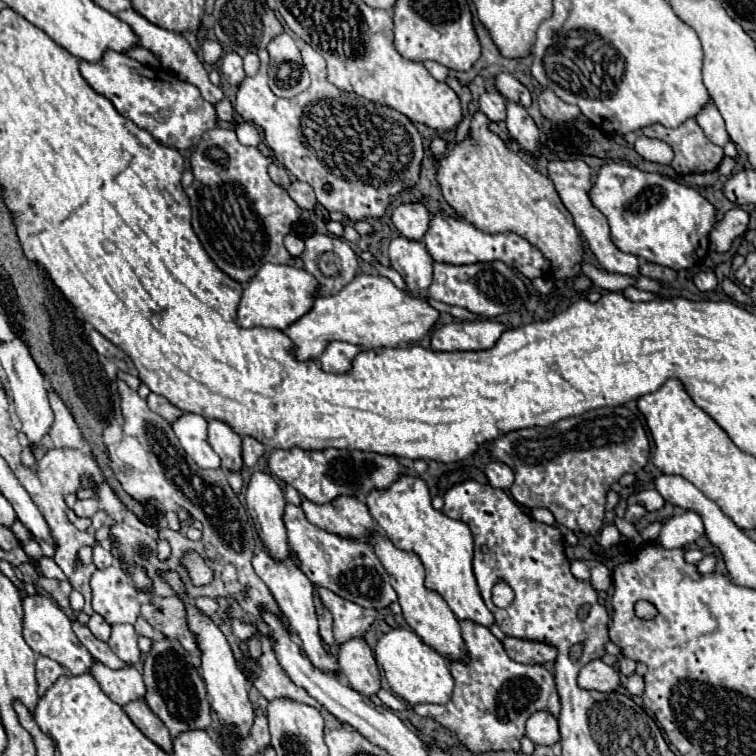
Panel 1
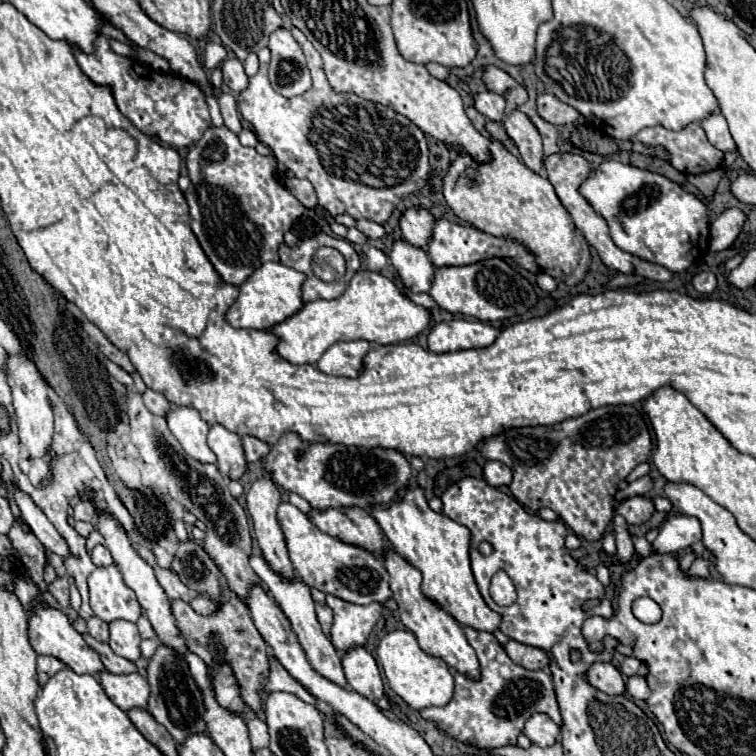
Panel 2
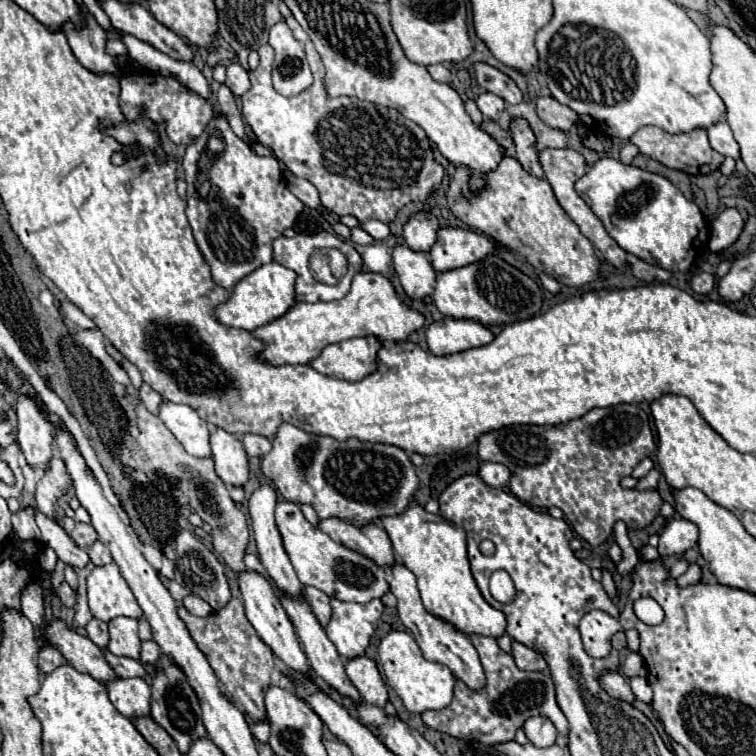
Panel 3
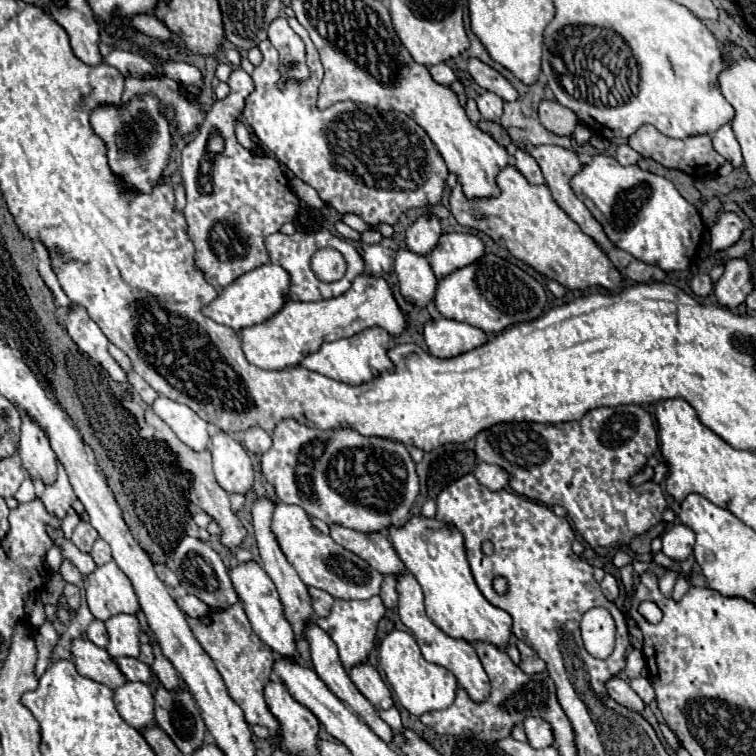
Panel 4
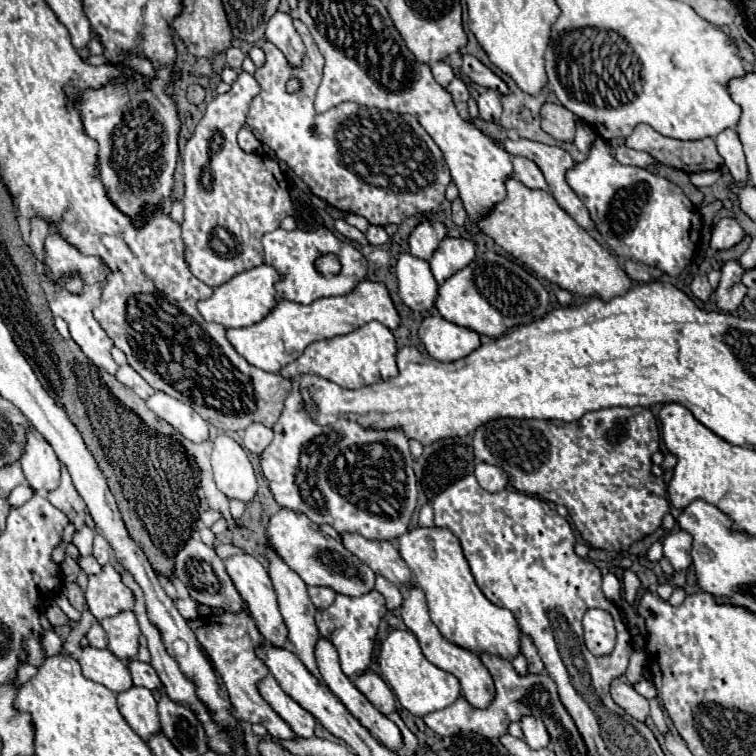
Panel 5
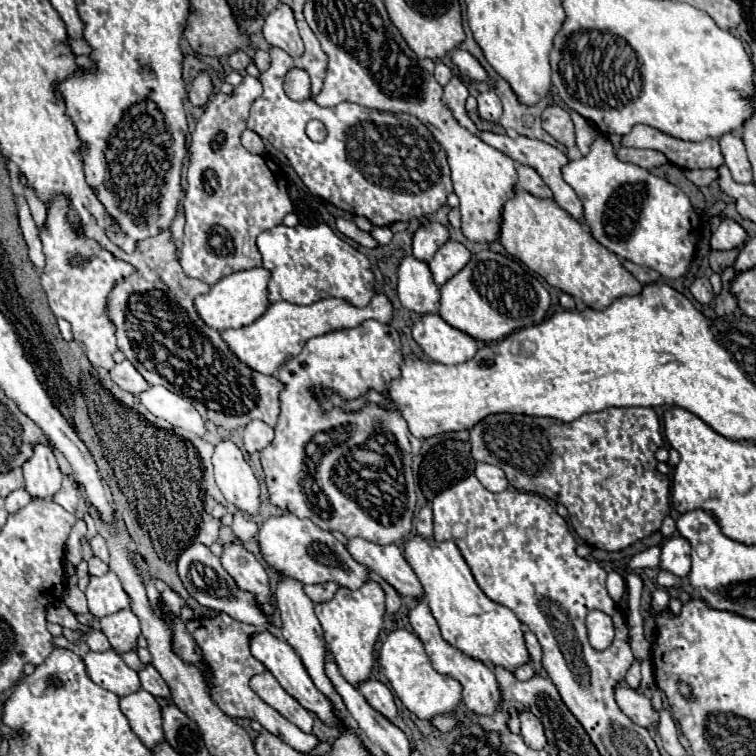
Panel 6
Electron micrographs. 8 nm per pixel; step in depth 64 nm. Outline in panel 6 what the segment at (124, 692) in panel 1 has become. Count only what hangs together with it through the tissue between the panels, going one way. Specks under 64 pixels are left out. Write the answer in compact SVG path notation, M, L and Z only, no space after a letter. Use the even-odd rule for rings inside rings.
M134 692L130 696L120 698L120 708L130 720L132 732L140 738L140 742L154 750L156 744L164 742L164 732L162 732L162 714L160 714L160 704L156 698L146 692Z

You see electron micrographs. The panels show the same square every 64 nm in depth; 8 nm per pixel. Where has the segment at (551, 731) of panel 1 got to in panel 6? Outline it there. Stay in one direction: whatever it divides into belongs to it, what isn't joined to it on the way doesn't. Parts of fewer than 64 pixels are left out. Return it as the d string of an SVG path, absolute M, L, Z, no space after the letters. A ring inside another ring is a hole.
M522 712L520 722L522 722L522 732L520 734L522 734L524 742L534 750L544 748L546 746L546 736L544 736L544 728L542 728L540 720L532 712Z

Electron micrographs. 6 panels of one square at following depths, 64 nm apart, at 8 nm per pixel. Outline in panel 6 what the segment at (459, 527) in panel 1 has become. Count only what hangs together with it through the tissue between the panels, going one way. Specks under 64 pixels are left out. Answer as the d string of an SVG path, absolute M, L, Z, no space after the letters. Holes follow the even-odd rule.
M414 536L406 542L404 558L420 578L424 586L424 598L440 626L444 640L450 646L486 666L500 666L510 672L524 664L532 664L522 634L522 622L510 608L492 602L480 590L454 542L436 542Z

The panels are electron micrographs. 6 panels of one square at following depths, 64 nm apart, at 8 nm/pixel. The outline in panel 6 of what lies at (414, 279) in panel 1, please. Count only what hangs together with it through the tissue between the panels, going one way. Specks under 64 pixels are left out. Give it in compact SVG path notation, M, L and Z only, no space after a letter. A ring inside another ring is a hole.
M412 256L404 258L398 268L398 298L404 308L418 314L434 314L440 304L440 290L432 280L426 262Z

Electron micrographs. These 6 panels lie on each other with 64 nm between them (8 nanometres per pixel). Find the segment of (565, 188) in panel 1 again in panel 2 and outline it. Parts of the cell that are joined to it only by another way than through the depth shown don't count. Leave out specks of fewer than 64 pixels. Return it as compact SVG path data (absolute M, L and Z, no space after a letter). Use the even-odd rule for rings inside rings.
M558 152L558 154L546 156L546 158L544 158L544 166L546 166L546 172L548 172L548 180L552 182L552 186L554 186L556 194L558 194L562 206L568 210L568 214L572 216L576 228L584 234L584 238L588 240L588 244L594 246L594 250L600 254L602 262L604 262L610 270L618 270L618 272L624 272L624 274L626 274L626 272L632 272L632 270L634 270L634 266L632 266L632 254L620 250L620 248L612 242L612 238L610 238L610 234L608 234L606 220L604 220L602 216L598 216L598 214L594 212L594 208L586 202L586 198L578 192L578 186L580 186L580 184L588 178L588 174L590 174L590 164L586 162L586 158L582 158L580 154L568 154L568 152L560 154L560 152Z

